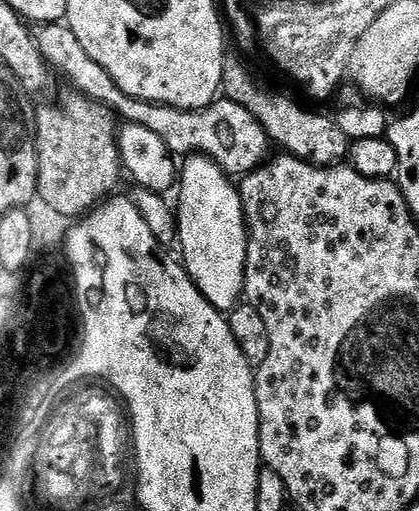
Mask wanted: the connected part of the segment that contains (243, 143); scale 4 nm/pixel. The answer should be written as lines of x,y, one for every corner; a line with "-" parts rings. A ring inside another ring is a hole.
64,22
44,24
36,34
36,41
48,66
51,66
57,73
58,71
63,73
76,88
74,90
78,94
92,98
105,106
109,106
109,108
114,110
116,116
124,122
139,124
154,131
154,133
163,139
165,145
176,156
185,157
201,154
202,156
209,157
218,163
227,172
228,176
231,177
247,176
268,160
271,153
269,147
272,148
273,143
268,133
257,123
257,119
249,114
249,111
245,110
245,107
241,107
240,104
233,103
231,100
221,97
216,99
209,107
196,110
170,108
167,105
151,105
147,101
133,99
131,96
125,95
117,87
116,83
113,82
112,76
96,60
89,58
89,53
85,51
81,43
78,42
77,37
73,34
72,29

